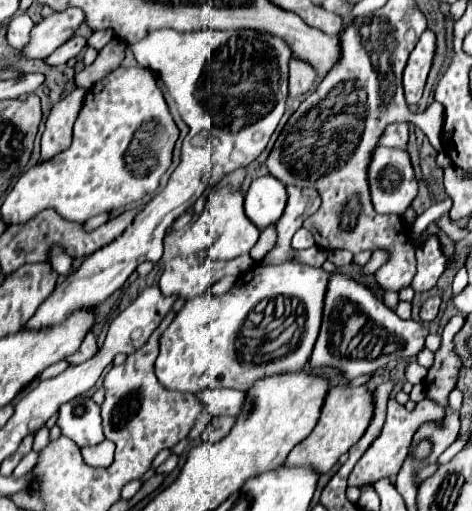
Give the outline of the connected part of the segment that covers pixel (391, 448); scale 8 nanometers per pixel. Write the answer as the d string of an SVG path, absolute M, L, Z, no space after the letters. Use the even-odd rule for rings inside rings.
M394 399L388 401L388 415L386 415L386 423L384 423L384 429L380 433L380 437L370 445L370 449L366 451L366 455L356 463L354 471L350 473L348 477L348 485L350 487L360 487L364 485L364 481L378 481L382 477L392 477L392 475L398 475L404 459L406 459L406 453L408 453L408 447L410 447L410 441L414 437L414 433L418 431L420 425L424 423L436 423L436 425L442 425L444 421L444 415L446 415L446 409L440 407L436 401L432 399L424 399L416 405L416 409L410 413L406 411L400 403L396 403Z

